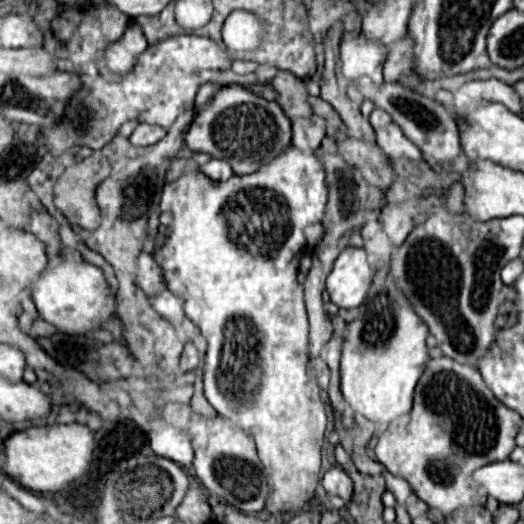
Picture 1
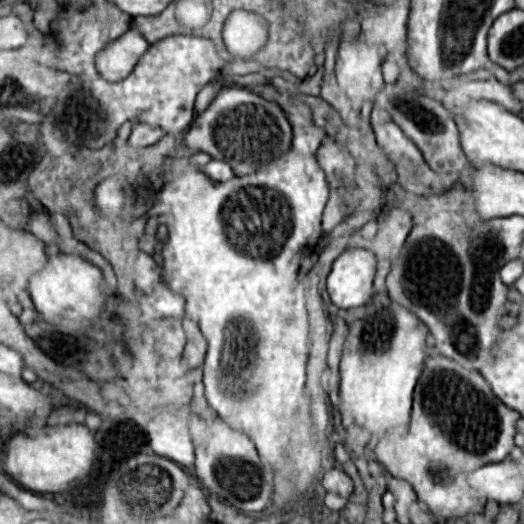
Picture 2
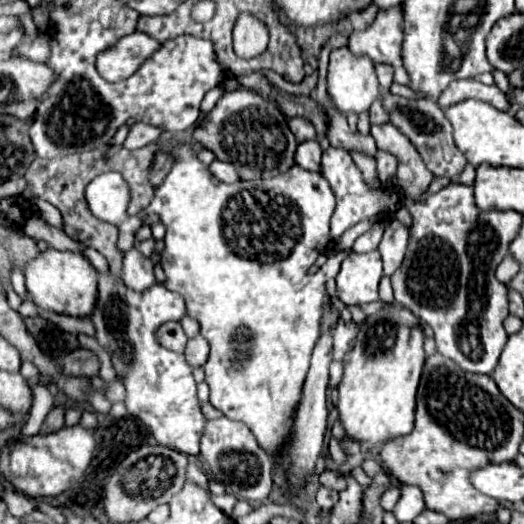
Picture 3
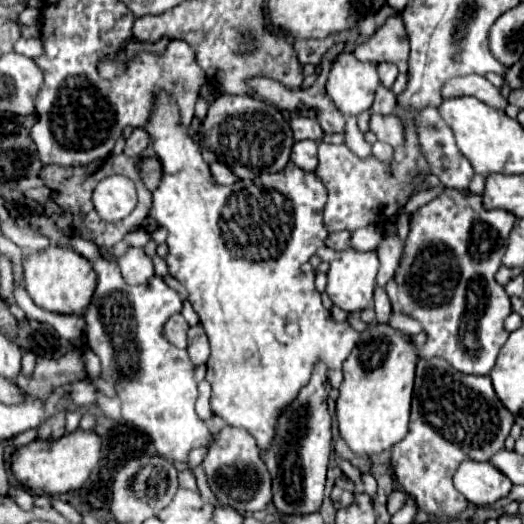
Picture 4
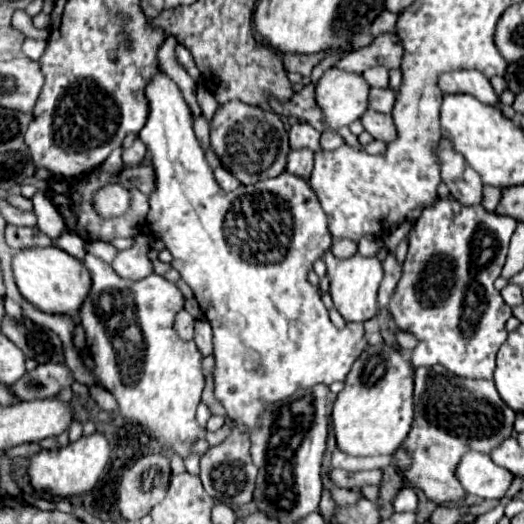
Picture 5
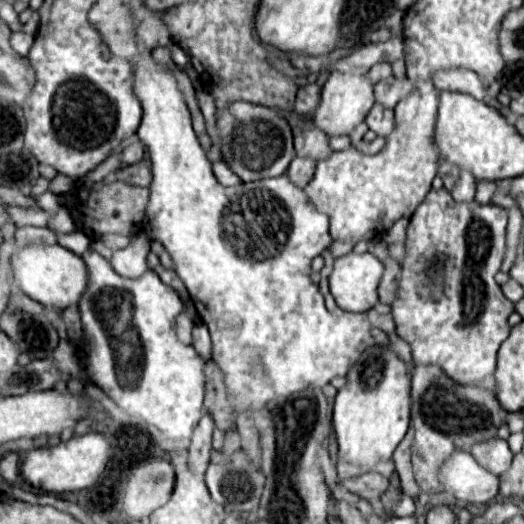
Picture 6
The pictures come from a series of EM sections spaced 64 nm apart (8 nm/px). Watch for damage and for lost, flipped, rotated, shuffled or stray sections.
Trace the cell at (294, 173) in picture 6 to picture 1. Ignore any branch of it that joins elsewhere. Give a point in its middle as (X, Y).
(308, 134)

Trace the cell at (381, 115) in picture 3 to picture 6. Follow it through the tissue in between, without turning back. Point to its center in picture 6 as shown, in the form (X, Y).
(390, 91)

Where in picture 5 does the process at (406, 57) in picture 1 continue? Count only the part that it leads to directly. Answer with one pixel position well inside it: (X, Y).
(378, 77)

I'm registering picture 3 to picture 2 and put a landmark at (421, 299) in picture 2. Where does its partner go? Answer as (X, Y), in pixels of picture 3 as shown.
(423, 298)

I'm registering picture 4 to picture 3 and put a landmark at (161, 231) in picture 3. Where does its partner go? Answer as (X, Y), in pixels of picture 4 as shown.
(164, 232)

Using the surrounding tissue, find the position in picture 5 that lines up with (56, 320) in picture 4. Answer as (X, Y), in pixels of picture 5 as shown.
(57, 324)

